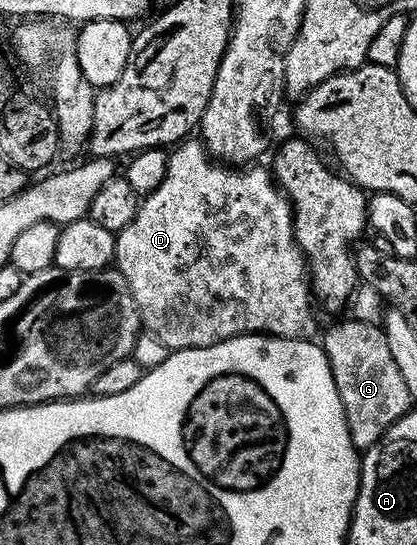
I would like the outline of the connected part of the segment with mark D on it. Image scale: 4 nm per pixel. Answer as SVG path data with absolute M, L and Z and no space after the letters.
M185 139L168 153L166 177L153 193L147 194L141 200L134 219L120 233L116 234L115 268L126 279L130 291L134 295L134 303L140 312L140 319L145 330L148 329L165 345L165 350L201 349L222 343L231 337L245 335L267 335L269 337L299 337L307 338L315 327L312 318L314 294L310 288L308 262L304 253L298 247L296 236L292 230L292 206L285 194L274 184L274 178L267 168L229 167L224 163L214 163L209 157L203 141Z

